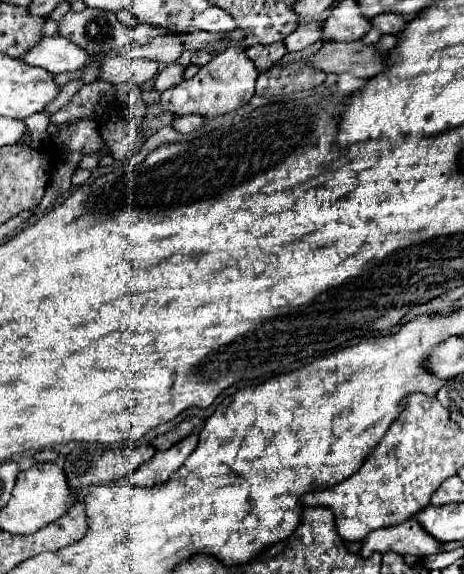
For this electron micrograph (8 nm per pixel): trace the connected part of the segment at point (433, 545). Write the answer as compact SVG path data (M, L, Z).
M409 519L401 525L389 527L389 529L377 529L371 531L363 539L363 549L361 555L369 557L371 553L389 553L395 551L399 555L417 555L417 557L427 557L433 553L443 551L443 543L435 541L421 525L417 519Z

